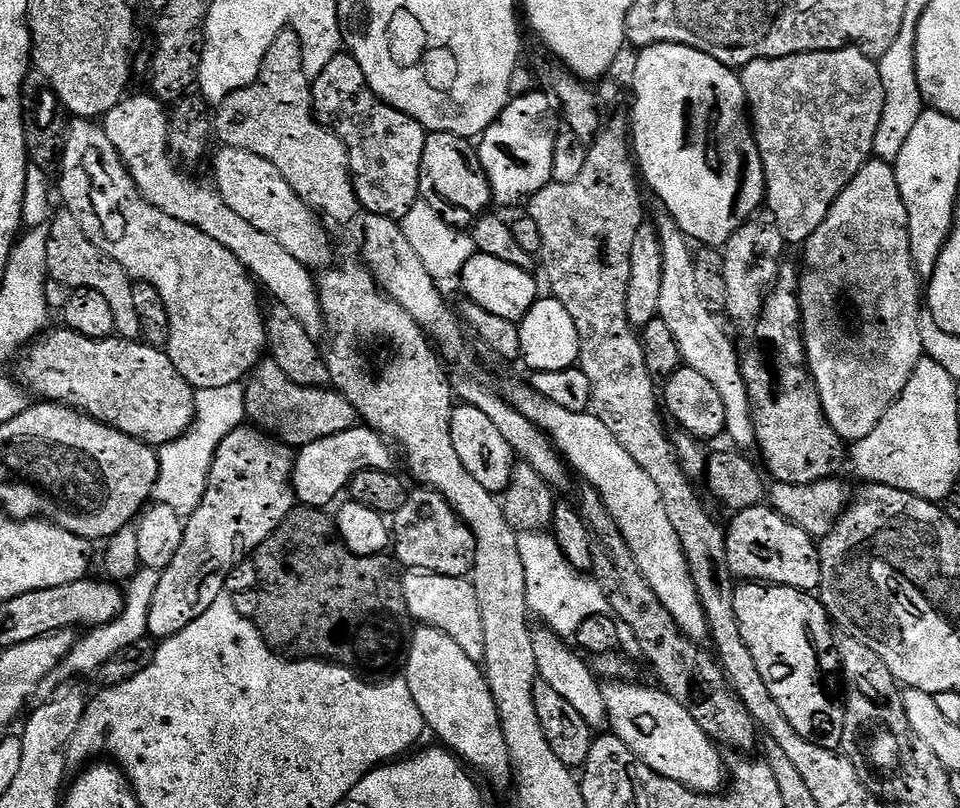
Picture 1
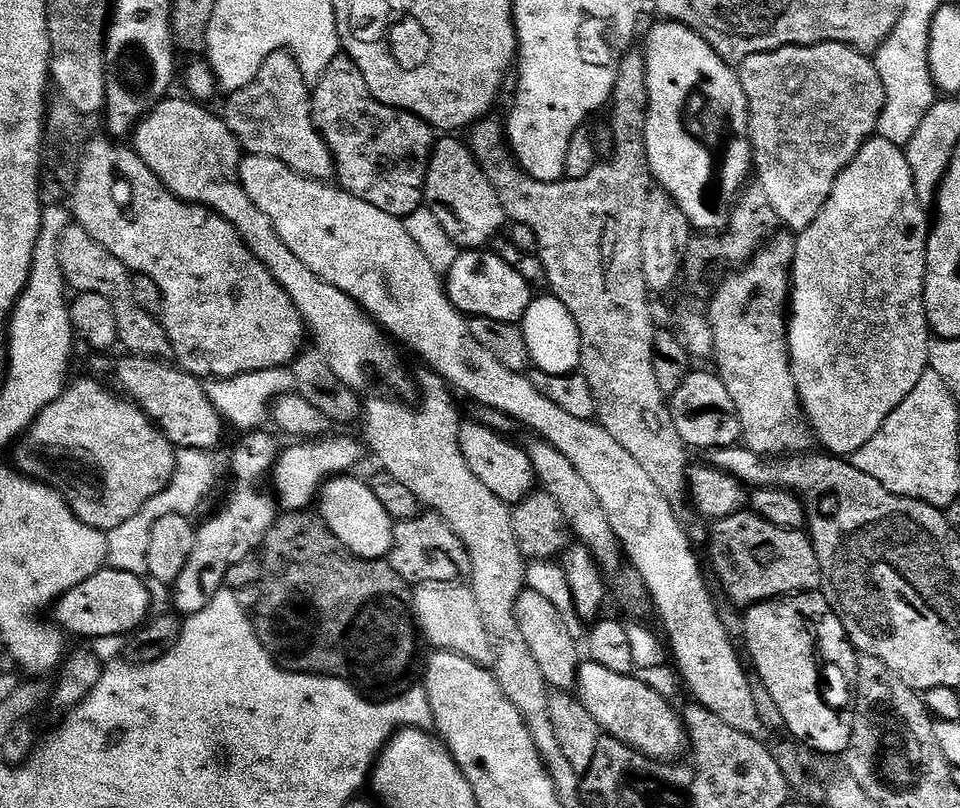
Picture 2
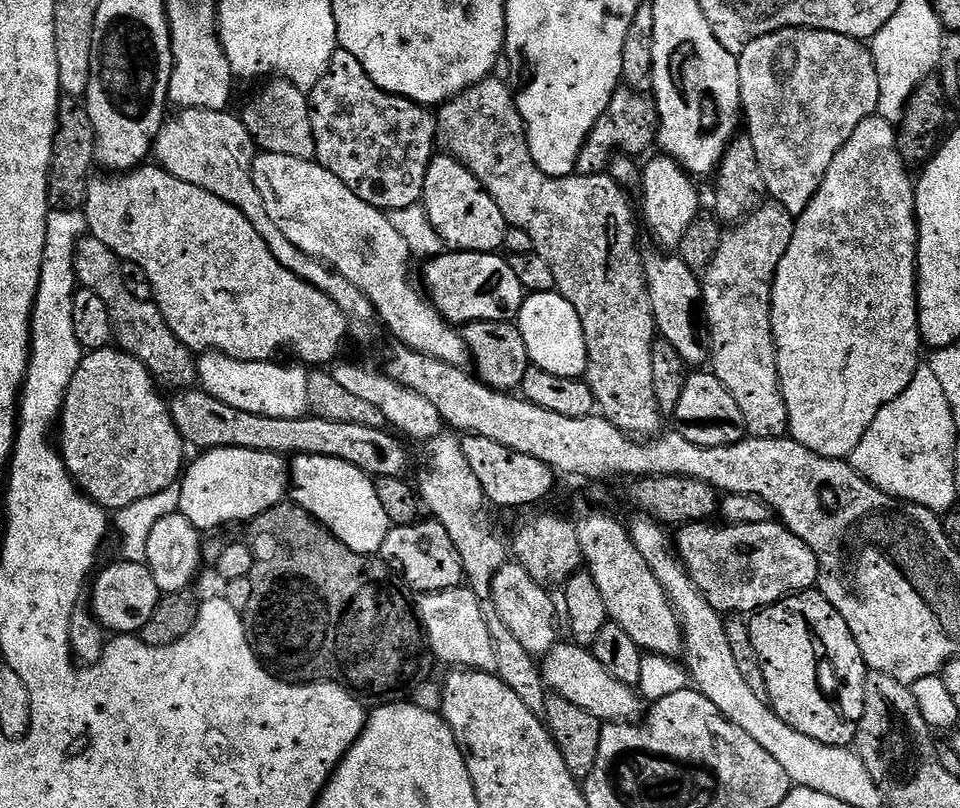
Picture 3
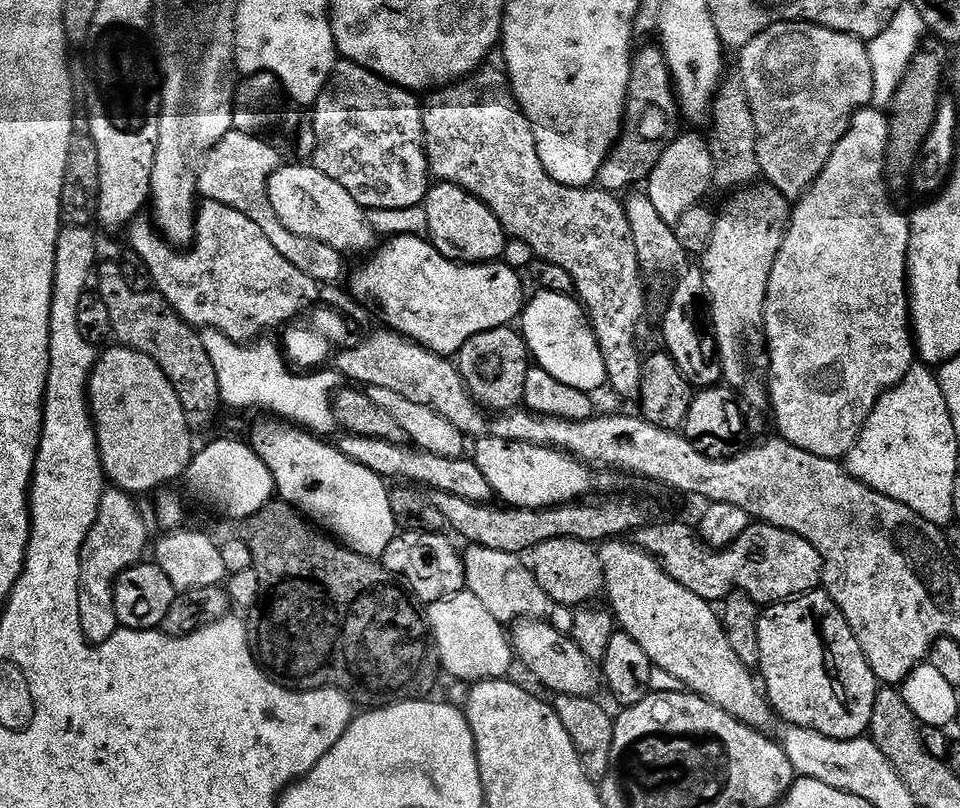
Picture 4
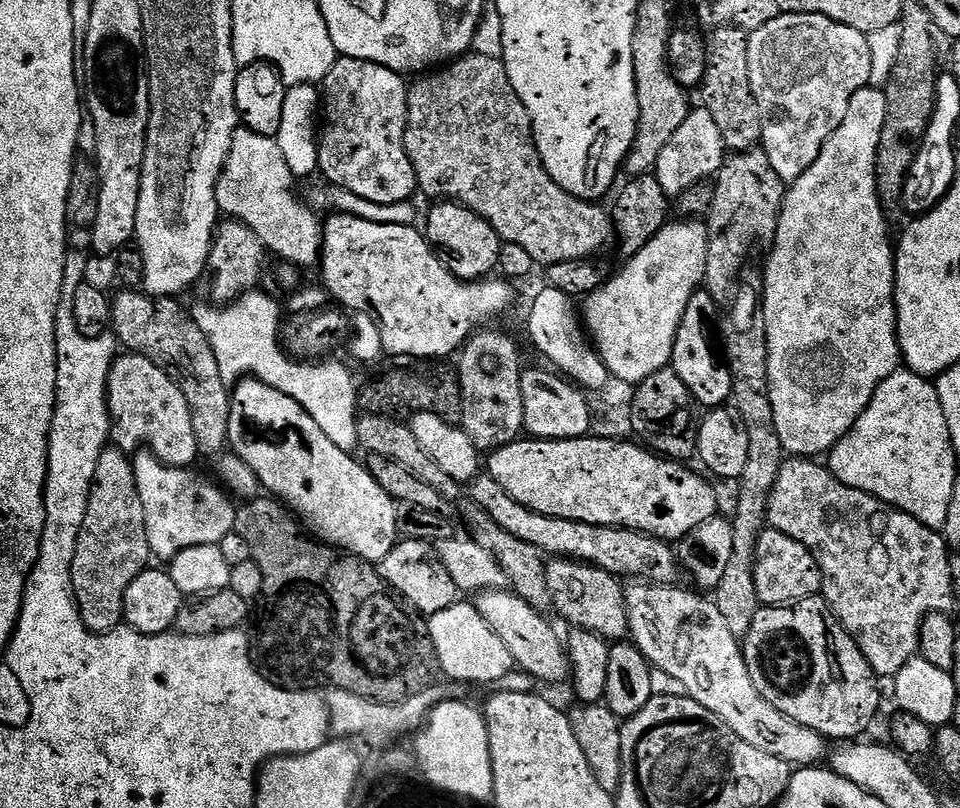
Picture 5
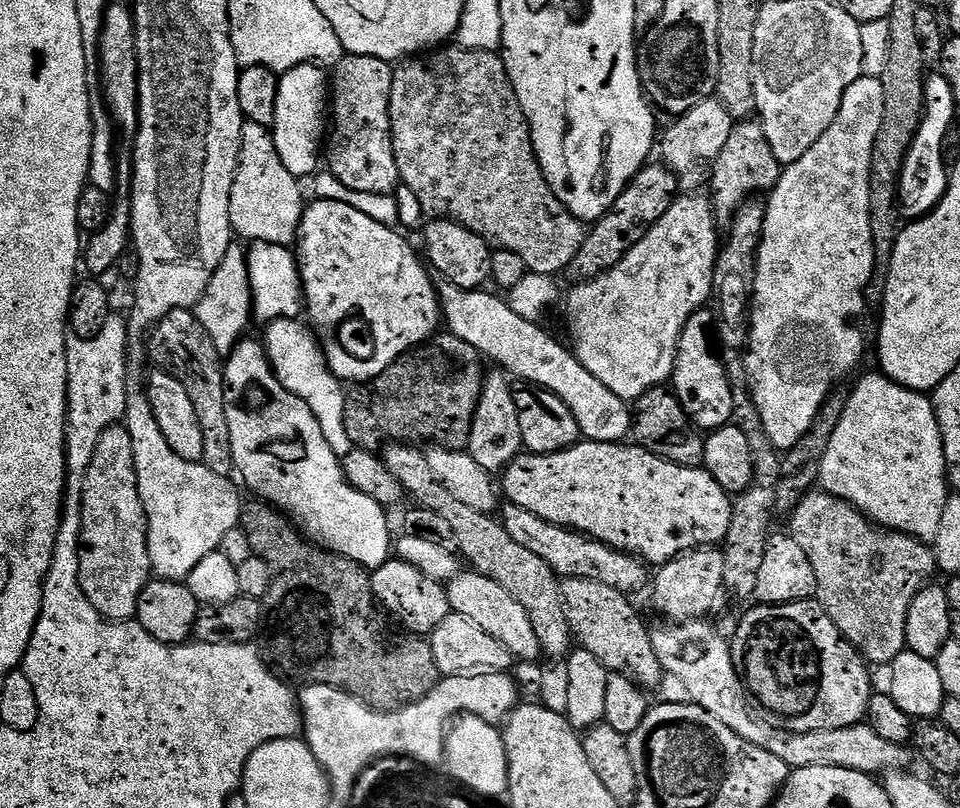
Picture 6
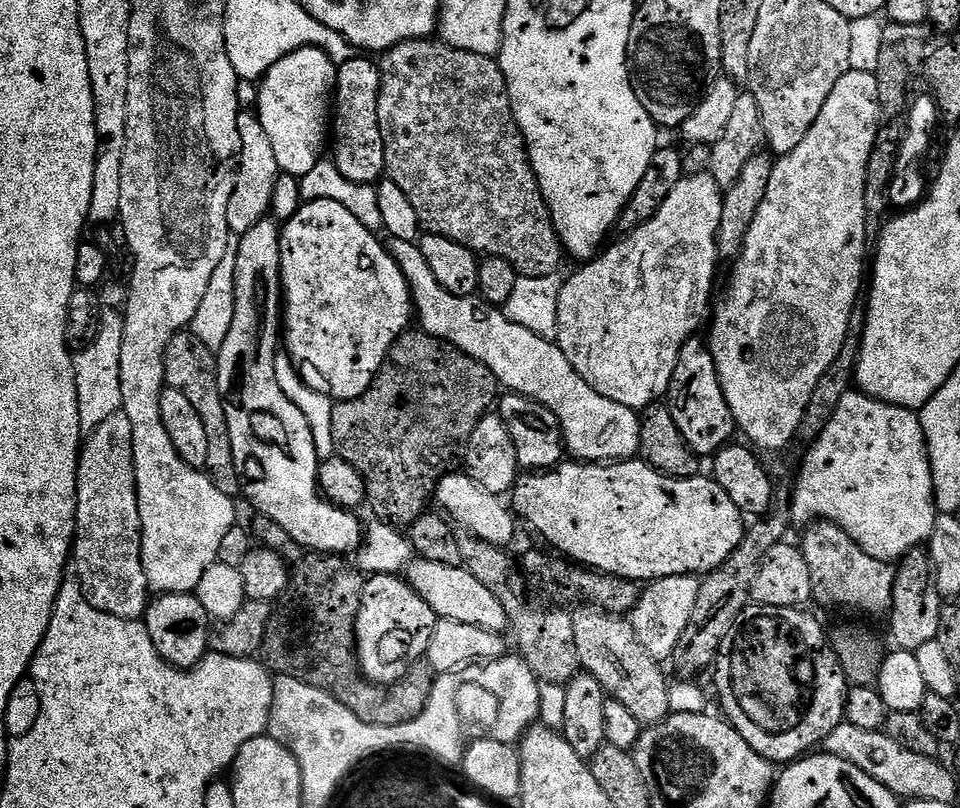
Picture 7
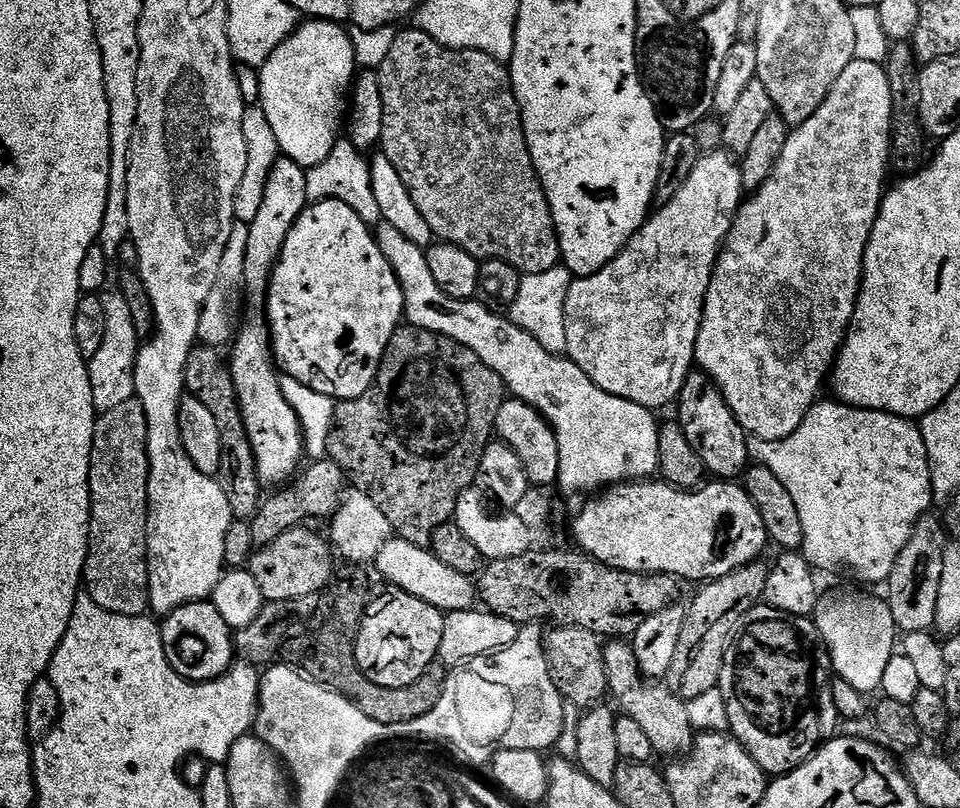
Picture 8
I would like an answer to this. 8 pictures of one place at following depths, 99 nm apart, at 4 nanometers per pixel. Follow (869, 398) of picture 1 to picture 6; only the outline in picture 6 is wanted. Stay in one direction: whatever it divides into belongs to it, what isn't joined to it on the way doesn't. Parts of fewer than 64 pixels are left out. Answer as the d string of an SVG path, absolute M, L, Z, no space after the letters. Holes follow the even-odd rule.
M863 75L860 79L854 81L851 86L846 90L846 94L842 98L842 106L838 110L838 114L834 118L834 122L830 126L830 130L826 130L826 134L822 134L822 138L818 138L818 142L814 142L814 146L810 146L810 150L806 150L806 154L793 164L787 165L780 173L780 180L776 183L776 187L771 189L770 195L766 200L766 222L764 223L764 233L762 234L762 246L758 250L758 262L756 263L756 281L754 282L754 290L752 291L752 307L750 309L750 327L748 329L748 346L746 349L746 357L748 356L748 376L752 379L750 383L750 395L754 403L756 403L756 409L758 410L760 417L762 418L762 424L766 430L766 434L770 438L770 442L777 450L787 450L797 444L798 441L803 438L814 426L818 414L824 409L824 403L828 401L828 397L833 392L837 391L839 380L844 380L856 367L860 364L860 359L864 356L864 332L856 325L856 319L866 311L866 305L863 300L863 292L866 290L867 284L871 280L871 272L875 268L875 246L874 238L871 234L871 160L874 154L875 140L878 138L879 130L882 129L883 124L883 112L886 110L886 94L883 92L883 82L880 78Z

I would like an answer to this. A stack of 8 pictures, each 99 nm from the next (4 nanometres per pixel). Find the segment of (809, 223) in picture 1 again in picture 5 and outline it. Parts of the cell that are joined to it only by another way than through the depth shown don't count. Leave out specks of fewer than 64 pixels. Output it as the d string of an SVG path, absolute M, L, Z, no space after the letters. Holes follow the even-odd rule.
M781 12L766 21L762 26L751 29L748 37L748 49L750 50L750 86L754 90L754 98L758 102L760 111L760 144L766 158L770 158L770 166L774 166L774 174L786 182L791 182L802 178L814 162L818 162L818 154L822 154L822 146L842 126L842 118L846 118L846 110L850 110L850 98L858 94L858 90L869 87L868 79L870 78L870 42L865 33L859 32L849 24L835 20L822 12Z

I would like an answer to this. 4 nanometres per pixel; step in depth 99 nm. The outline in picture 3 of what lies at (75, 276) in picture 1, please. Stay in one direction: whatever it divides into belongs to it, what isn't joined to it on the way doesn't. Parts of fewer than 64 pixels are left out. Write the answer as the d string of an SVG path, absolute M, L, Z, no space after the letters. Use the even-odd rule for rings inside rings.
M85 238L76 248L76 279L80 288L88 288L102 302L106 302L106 310L110 310L110 322L115 343L134 358L138 358L156 377L157 381L169 384L172 390L192 390L198 384L197 357L192 349L170 330L166 318L155 303L134 298L126 288L120 269L122 261L110 250L110 246L102 246L102 242Z

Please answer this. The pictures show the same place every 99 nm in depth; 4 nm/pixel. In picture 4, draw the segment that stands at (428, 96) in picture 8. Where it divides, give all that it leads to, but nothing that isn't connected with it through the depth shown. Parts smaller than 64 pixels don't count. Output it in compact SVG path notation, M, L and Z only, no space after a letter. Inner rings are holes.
M481 66L471 76L451 84L445 84L443 88L433 91L429 95L432 97L429 98L428 104L426 100L426 107L424 108L424 149L428 155L428 171L437 181L446 184L457 184L465 188L470 194L474 194L474 198L478 198L483 204L490 206L494 218L498 218L498 222L502 222L502 226L509 237L524 240L527 246L530 246L530 249L533 250L536 258L550 262L554 266L566 270L566 274L570 274L575 295L587 313L593 332L597 336L598 346L601 347L602 356L605 358L606 374L608 375L607 387L609 389L613 388L622 399L635 401L640 395L642 370L645 361L645 357L640 356L640 344L636 341L636 335L640 332L640 323L644 320L643 278L645 279L645 277L642 275L642 269L638 262L638 254L634 250L634 234L630 234L630 222L624 213L623 203L613 193L606 192L599 186L571 188L565 184L559 184L554 178L550 178L546 166L542 166L542 158L538 158L538 146L534 142L534 134L532 129L526 126L528 119L516 100L516 94L512 90L512 81L499 67L497 67L498 69L488 67Z

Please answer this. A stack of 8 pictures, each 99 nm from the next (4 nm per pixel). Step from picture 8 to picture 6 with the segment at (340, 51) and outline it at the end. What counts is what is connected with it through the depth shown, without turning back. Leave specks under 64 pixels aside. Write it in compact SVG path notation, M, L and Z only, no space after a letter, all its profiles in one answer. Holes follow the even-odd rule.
M313 62L299 64L297 68L279 77L276 120L270 131L278 150L278 158L282 158L282 166L286 166L286 170L290 170L290 174L297 178L311 177L322 164L322 145L326 140L326 109L330 104L330 80L326 72L324 76L323 71L325 69L319 63Z

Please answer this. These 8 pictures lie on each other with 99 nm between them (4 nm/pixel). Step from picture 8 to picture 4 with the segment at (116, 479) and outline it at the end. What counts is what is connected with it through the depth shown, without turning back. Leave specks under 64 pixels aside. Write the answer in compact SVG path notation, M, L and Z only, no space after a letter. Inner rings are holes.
M109 487L100 498L98 518L94 526L90 526L90 534L86 534L86 542L82 546L78 615L84 639L92 646L106 642L106 638L117 632L112 588L122 573L145 559L144 551L150 548L148 528L132 500L135 499L129 493Z

